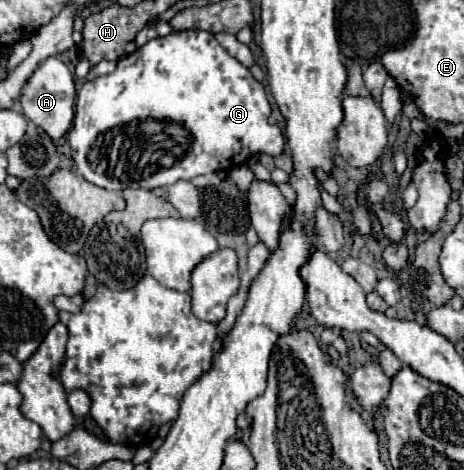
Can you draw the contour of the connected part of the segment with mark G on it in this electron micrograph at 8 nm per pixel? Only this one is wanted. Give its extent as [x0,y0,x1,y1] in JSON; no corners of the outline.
[66,30,284,192]

